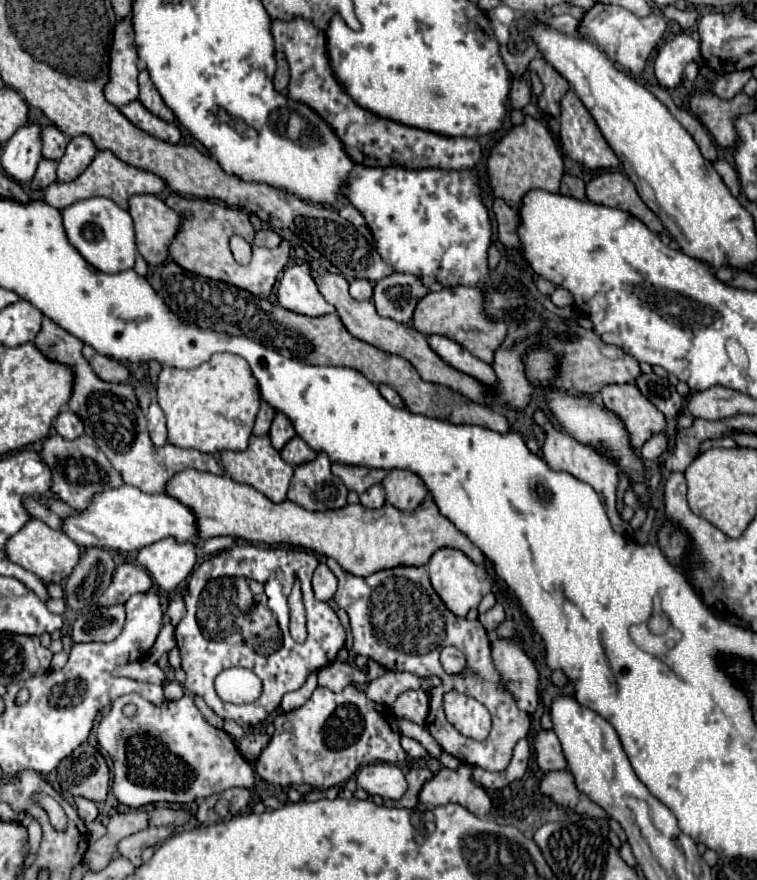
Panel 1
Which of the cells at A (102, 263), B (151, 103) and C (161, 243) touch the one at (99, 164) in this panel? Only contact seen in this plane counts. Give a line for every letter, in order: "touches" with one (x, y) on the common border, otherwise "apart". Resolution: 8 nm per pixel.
A: touches (96, 196)
B: apart
C: touches (139, 194)

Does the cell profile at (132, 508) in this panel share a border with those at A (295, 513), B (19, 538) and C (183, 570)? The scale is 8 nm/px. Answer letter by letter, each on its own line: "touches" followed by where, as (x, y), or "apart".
A: touches (189, 511)
B: touches (72, 539)
C: touches (165, 538)

